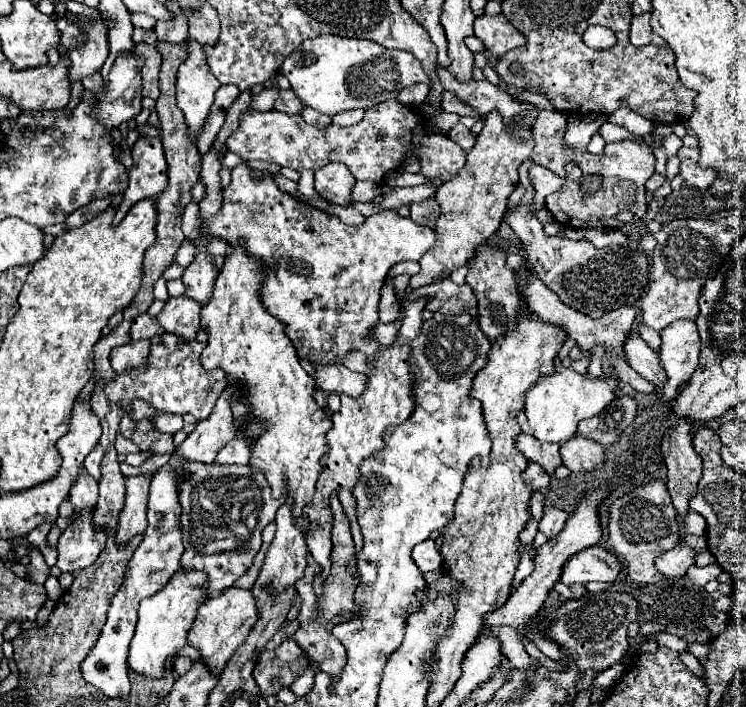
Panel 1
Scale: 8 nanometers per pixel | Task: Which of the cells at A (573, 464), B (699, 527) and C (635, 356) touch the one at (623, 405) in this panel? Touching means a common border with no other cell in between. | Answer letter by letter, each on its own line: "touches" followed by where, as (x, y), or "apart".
A: touches (591, 439)
B: apart
C: apart

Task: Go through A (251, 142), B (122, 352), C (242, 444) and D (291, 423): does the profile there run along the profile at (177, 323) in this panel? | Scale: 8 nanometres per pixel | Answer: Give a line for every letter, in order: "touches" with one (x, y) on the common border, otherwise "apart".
A: apart
B: apart
C: apart
D: touches (199, 316)

